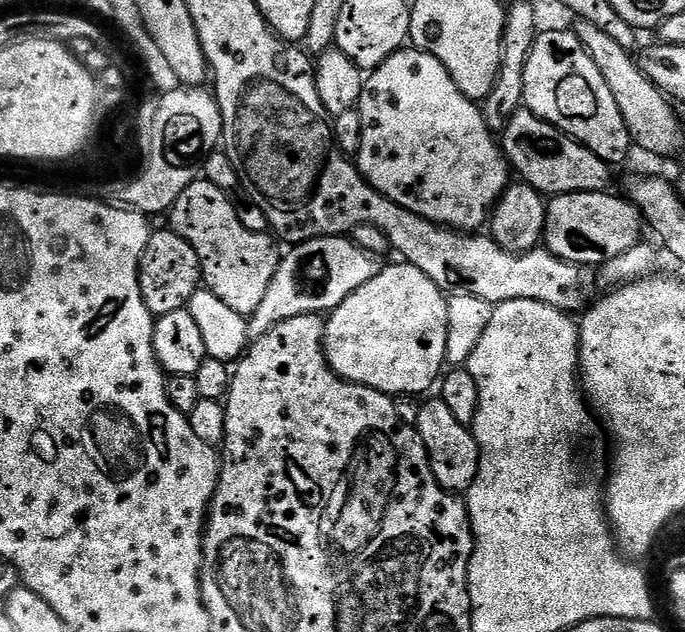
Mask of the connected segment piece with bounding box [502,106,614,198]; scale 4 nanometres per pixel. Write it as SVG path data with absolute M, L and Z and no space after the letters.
M521 106L510 118L502 133L502 151L511 171L535 192L551 198L579 192L606 192L612 180L613 165L606 163L594 150L579 144L550 122L538 118L528 108Z

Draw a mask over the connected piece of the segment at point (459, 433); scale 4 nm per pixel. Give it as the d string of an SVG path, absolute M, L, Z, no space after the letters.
M435 398L429 404L423 403L419 407L414 427L419 432L426 450L428 464L432 468L434 478L447 492L453 494L467 493L469 486L474 482L480 465L480 447L476 444L476 437L470 428L458 422L454 413L441 398Z

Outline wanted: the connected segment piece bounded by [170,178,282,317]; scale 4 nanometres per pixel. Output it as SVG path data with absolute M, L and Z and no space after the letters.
M203 178L193 180L186 186L186 190L182 190L181 196L170 209L171 216L171 231L177 232L179 236L186 238L186 242L190 242L190 246L194 246L200 259L200 275L208 289L218 294L218 298L222 298L222 302L226 302L230 310L238 310L238 314L249 317L254 310L258 310L258 305L262 298L266 298L266 290L270 290L270 282L280 265L282 252L281 249L276 249L277 241L268 232L246 230L246 226L238 222L238 214L228 195Z

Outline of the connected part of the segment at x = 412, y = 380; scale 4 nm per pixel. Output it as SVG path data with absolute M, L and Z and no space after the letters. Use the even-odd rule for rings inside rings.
M399 263L381 267L380 273L370 278L366 286L354 290L346 302L331 312L324 330L324 353L328 355L330 367L343 380L387 392L393 398L412 398L417 395L415 392L424 392L432 383L436 384L445 371L450 300L418 266Z

